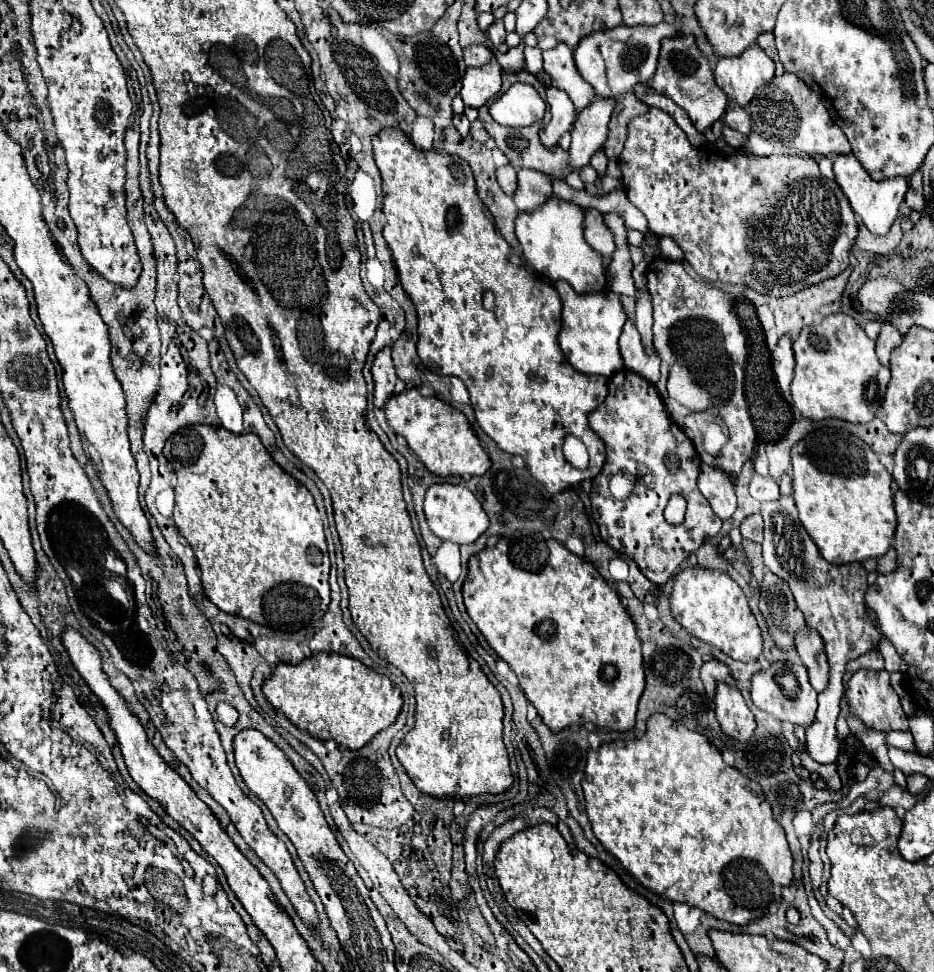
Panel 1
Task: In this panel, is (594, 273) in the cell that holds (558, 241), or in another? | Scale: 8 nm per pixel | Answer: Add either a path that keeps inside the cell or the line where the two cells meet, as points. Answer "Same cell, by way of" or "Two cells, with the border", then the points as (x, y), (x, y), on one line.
Same cell, by way of (576, 259)

